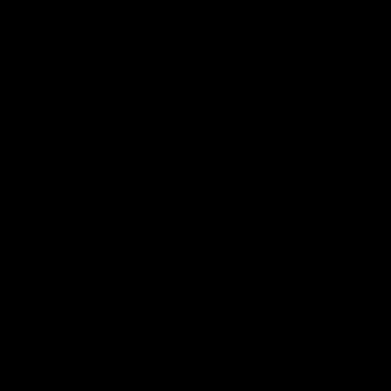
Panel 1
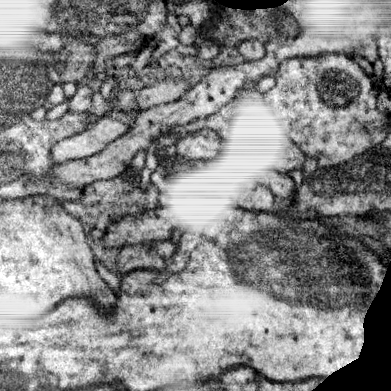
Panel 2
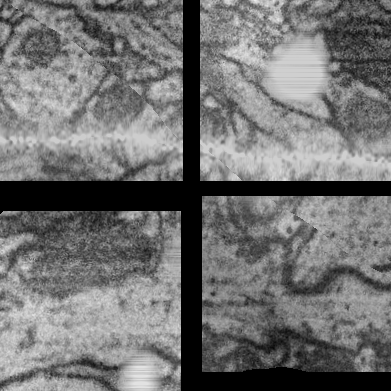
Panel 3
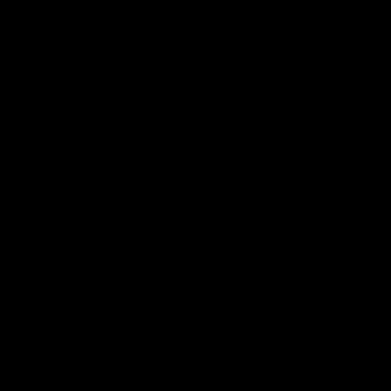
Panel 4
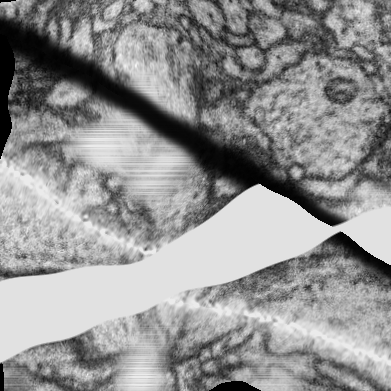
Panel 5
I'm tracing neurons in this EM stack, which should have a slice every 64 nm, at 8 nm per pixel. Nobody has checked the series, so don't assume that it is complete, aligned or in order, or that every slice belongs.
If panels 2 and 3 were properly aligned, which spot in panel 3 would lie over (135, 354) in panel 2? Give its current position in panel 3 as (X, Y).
(274, 315)

